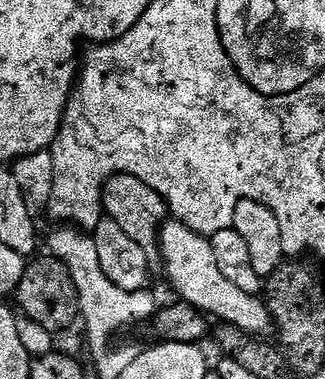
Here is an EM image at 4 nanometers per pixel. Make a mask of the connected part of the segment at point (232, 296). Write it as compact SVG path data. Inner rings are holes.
M172 218L160 228L159 247L163 269L166 268L171 284L183 301L212 318L220 318L216 320L221 323L242 328L252 334L266 334L273 329L272 313L267 303L259 295L242 292L218 267L211 239L194 232L178 218Z

